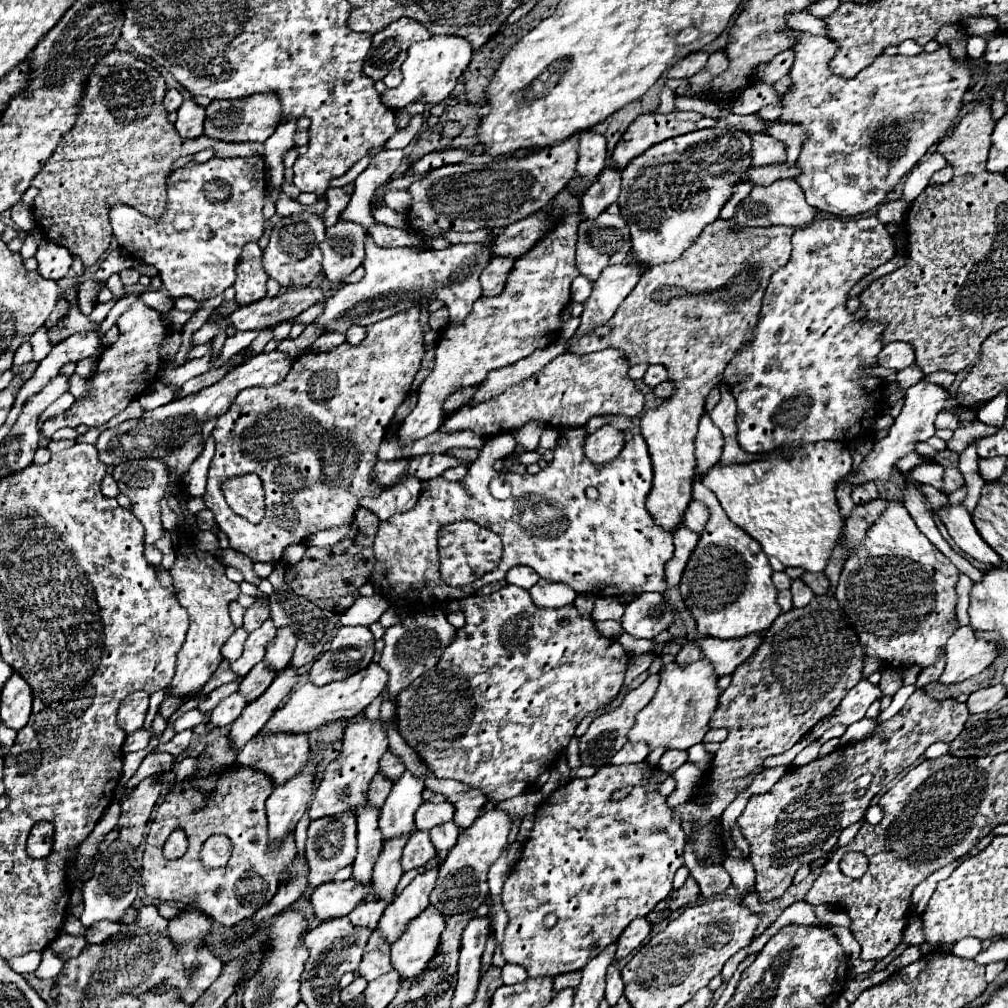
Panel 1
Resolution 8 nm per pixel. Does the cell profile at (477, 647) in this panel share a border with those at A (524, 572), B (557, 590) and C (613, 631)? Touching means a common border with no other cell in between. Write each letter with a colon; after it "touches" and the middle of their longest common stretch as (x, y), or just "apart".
A: touches (516, 585)
B: touches (545, 607)
C: touches (603, 634)

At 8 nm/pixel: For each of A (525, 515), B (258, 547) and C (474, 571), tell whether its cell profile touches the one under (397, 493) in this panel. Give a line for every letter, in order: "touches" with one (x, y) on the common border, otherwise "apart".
A: touches (403, 512)
B: touches (370, 496)
C: apart

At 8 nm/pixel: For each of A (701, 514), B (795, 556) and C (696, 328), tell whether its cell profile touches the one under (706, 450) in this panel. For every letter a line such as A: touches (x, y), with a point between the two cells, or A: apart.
A: apart
B: touches (710, 468)
C: touches (694, 441)

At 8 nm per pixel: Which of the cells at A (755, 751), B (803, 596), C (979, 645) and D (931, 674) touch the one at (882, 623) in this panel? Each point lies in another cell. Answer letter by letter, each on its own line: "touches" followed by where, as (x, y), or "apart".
A: touches (850, 624)
B: apart
C: touches (948, 638)
D: touches (933, 662)

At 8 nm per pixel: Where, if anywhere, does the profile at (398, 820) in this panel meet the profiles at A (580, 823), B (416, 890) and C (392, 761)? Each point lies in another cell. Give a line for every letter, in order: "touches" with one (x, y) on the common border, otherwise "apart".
A: apart
B: apart
C: touches (399, 776)

